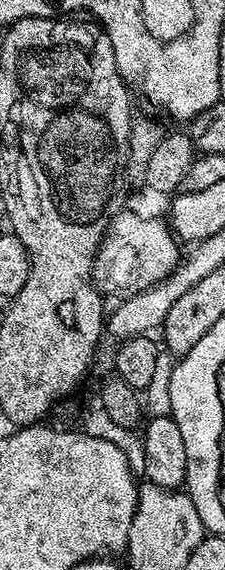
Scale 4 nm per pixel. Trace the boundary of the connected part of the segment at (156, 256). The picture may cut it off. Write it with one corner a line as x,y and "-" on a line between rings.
129,209
123,210
115,215
110,226
106,228
106,234
102,238
102,243
98,246
95,254
92,280
103,296
111,295
114,301
128,299
134,294
138,294
152,285
162,283
171,275
180,262
180,253
178,255
179,240
174,232
165,222
163,224
158,219
149,219
146,215
137,215

